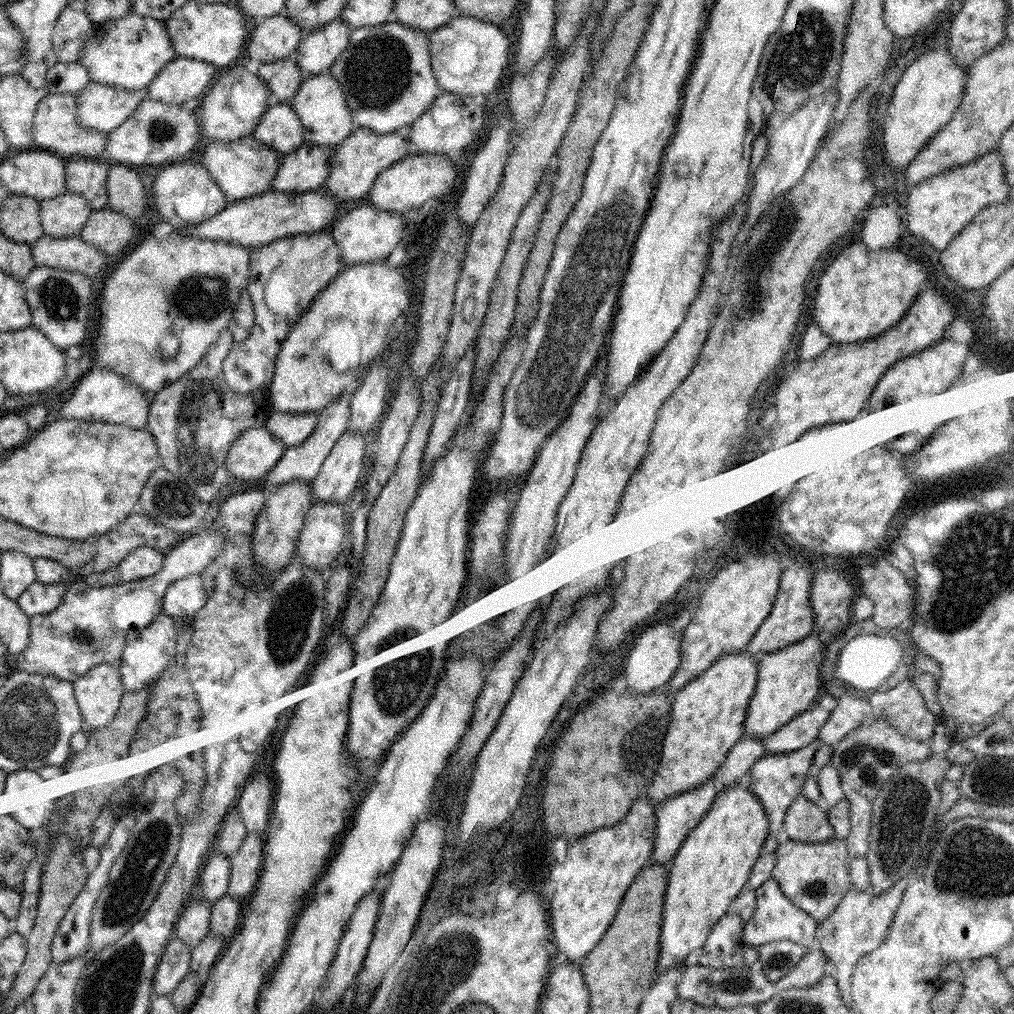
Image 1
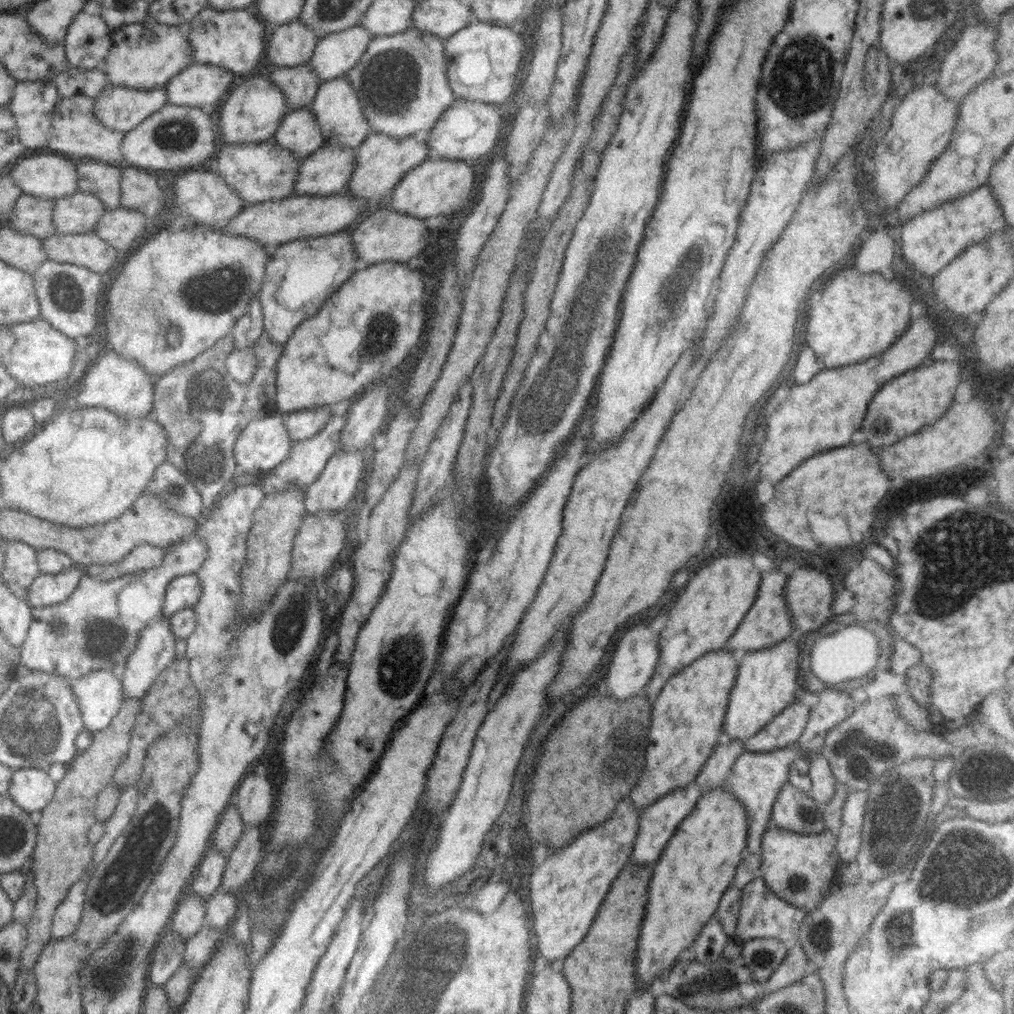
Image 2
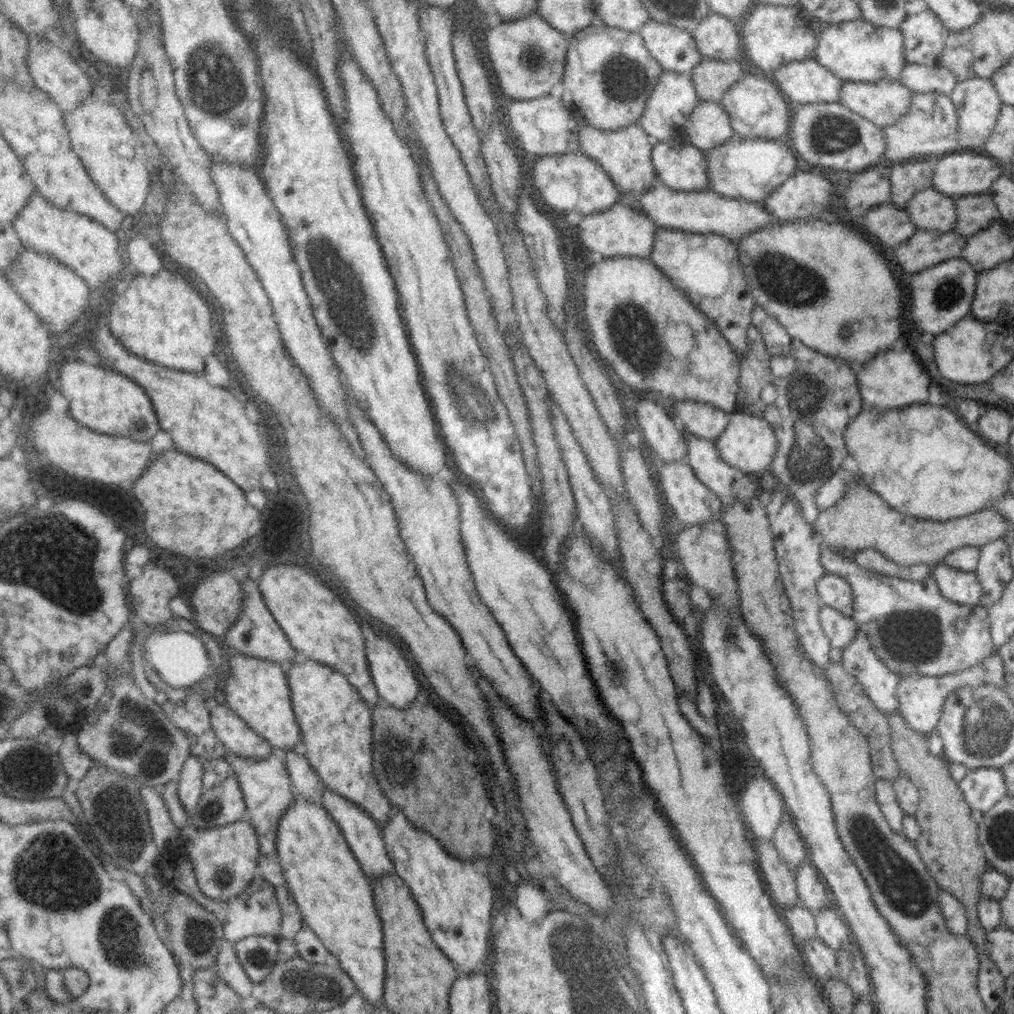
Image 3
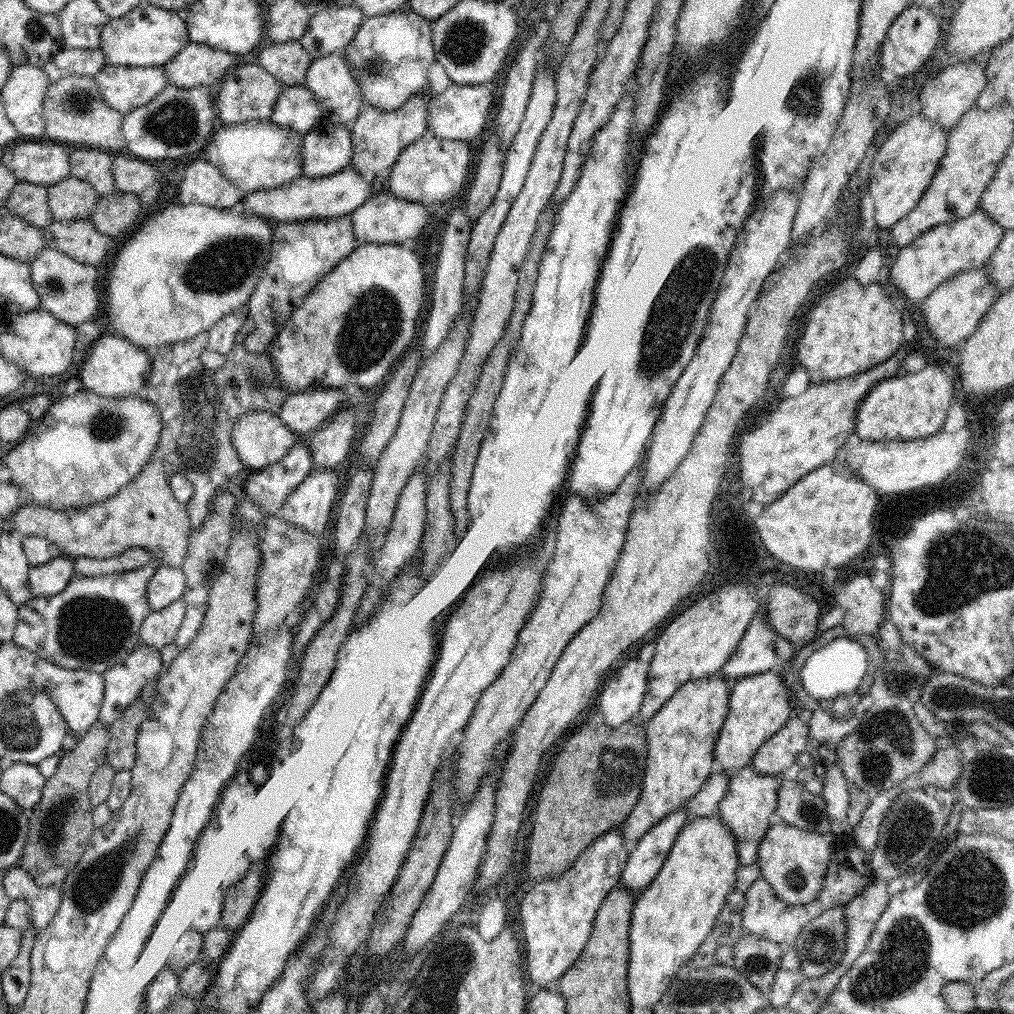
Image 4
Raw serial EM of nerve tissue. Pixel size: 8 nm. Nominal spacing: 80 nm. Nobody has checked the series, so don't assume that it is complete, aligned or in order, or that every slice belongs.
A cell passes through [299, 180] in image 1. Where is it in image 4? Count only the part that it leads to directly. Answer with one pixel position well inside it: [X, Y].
[327, 148]

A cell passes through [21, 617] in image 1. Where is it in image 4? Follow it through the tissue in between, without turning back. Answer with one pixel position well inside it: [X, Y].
[0, 614]

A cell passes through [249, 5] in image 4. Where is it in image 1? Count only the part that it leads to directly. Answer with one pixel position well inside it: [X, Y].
[212, 32]

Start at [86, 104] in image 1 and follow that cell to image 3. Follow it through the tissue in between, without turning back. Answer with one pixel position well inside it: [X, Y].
[884, 103]

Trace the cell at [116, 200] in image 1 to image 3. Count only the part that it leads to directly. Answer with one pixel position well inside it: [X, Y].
[869, 189]

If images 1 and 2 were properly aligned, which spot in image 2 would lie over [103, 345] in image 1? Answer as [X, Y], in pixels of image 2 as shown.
[108, 338]

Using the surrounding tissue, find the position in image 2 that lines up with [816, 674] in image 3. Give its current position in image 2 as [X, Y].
[197, 674]

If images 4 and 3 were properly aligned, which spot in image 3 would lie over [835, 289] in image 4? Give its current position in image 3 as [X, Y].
[187, 283]

